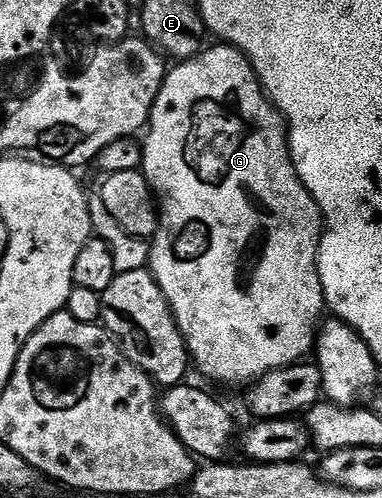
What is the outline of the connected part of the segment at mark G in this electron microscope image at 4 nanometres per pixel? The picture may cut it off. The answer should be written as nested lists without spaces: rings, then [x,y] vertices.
[[[214,44],[203,49],[195,58],[188,58],[177,63],[178,66],[167,73],[162,81],[160,92],[154,101],[150,113],[146,140],[142,146],[142,163],[140,170],[146,175],[150,189],[160,203],[158,230],[150,242],[150,261],[148,269],[153,274],[156,284],[164,292],[168,304],[174,313],[176,324],[184,336],[186,346],[196,370],[214,382],[223,382],[226,386],[249,387],[268,372],[303,361],[313,351],[324,311],[327,309],[324,288],[320,284],[318,271],[318,245],[322,239],[322,213],[316,200],[308,192],[306,185],[294,167],[290,155],[290,139],[281,112],[266,97],[266,91],[258,82],[256,72],[245,54],[234,46]]]

